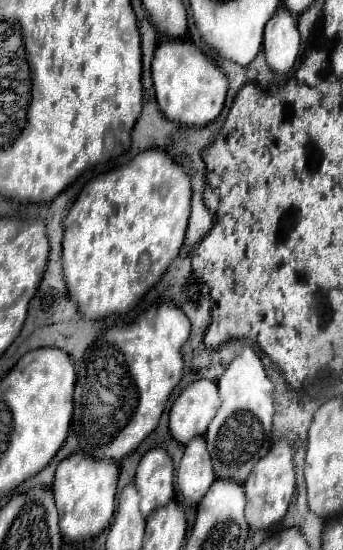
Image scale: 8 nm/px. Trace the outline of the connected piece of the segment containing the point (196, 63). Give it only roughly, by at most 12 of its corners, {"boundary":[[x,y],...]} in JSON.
{"boundary":[[161,40],[151,74],[171,122],[205,126],[227,78],[191,40]]}

